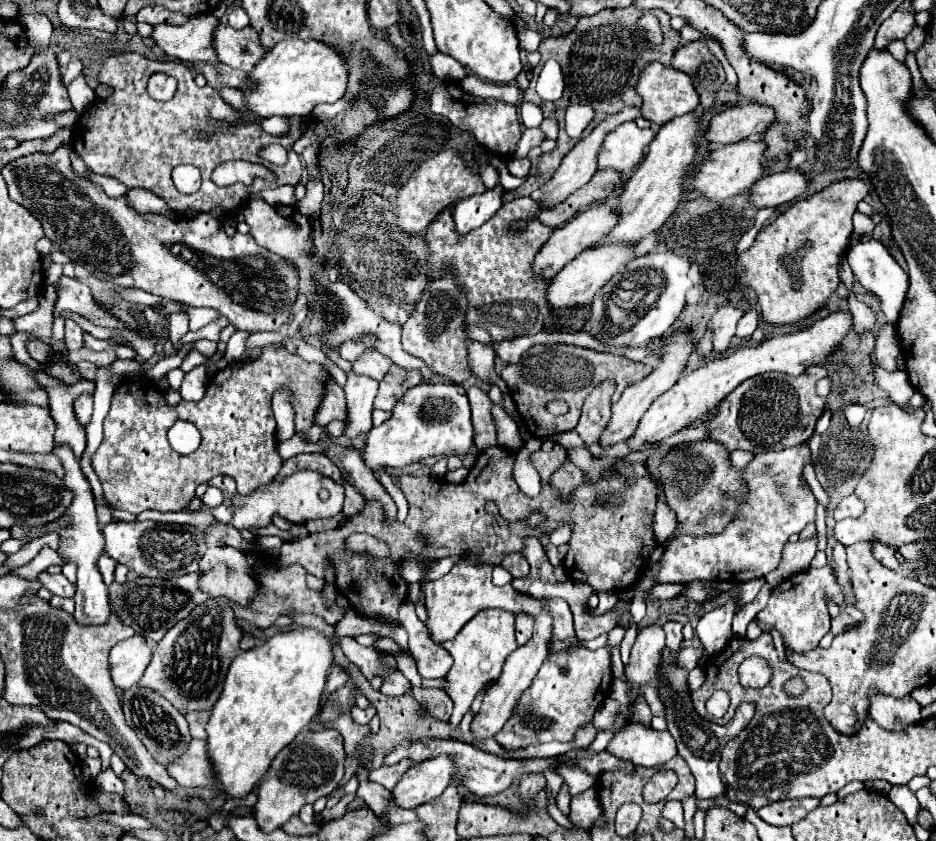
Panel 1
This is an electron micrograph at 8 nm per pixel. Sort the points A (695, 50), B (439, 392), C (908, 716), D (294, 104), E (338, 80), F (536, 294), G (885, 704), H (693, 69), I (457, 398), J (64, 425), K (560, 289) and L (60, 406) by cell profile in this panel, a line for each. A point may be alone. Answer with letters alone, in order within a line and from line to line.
A H
B I
C G
D E
F
J L
K

